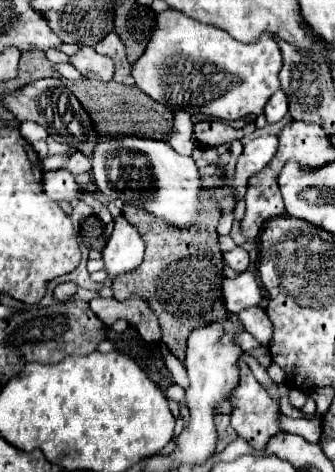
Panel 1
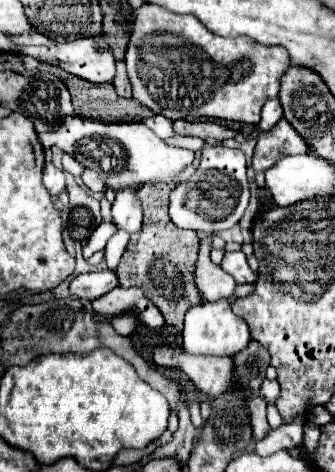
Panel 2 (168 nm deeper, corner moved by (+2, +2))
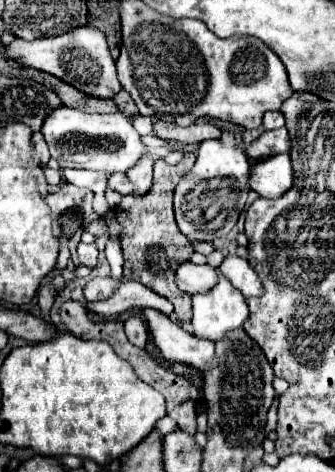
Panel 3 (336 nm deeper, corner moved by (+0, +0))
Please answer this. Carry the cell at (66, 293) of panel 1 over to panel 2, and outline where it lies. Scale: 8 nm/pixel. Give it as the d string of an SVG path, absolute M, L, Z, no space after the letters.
M97 270L89 274L79 274L71 280L71 292L79 298L95 300L111 292L117 286L117 274L113 270Z

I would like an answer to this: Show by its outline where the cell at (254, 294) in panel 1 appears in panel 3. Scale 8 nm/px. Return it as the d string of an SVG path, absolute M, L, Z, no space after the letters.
M183 264L175 274L179 290L187 294L205 294L219 282L219 270L209 264Z

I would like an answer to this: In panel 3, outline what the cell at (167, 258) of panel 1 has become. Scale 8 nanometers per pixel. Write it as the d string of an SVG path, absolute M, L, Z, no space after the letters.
M185 154L185 160L177 166L171 166L165 160L157 160L155 172L153 172L153 188L139 200L125 196L123 202L119 204L119 208L115 210L117 220L125 228L125 236L121 238L123 256L125 256L123 278L137 280L137 282L145 284L147 288L151 288L153 292L161 294L163 298L169 298L169 302L175 306L175 316L177 316L179 324L185 324L191 320L191 296L177 288L175 270L179 268L179 264L189 262L189 258L191 258L191 254L195 254L195 250L193 250L191 240L185 234L181 234L181 230L177 228L171 200L173 200L175 184L179 182L179 178L185 172L191 170L193 164L195 164L193 154Z

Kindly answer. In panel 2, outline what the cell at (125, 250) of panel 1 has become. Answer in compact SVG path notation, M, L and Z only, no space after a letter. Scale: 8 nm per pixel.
M123 188L117 192L117 198L113 202L113 222L117 228L127 230L129 234L135 234L141 230L141 216L143 208L137 200L139 188Z

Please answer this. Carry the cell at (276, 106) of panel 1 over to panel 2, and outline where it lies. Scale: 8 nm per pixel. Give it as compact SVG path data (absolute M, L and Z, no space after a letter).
M275 98L275 100L269 100L263 110L261 110L261 122L259 122L259 128L265 132L269 128L273 128L279 120L283 118L283 108L281 108L281 102Z

